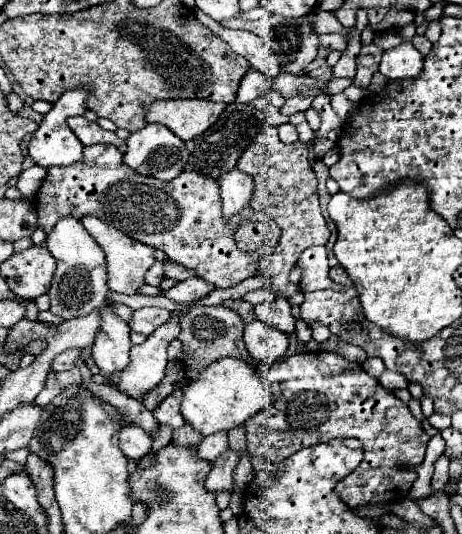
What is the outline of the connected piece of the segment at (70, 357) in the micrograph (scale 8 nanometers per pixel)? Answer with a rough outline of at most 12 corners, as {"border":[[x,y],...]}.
{"border":[[67,349],[55,357],[55,371],[73,369],[75,361],[83,357],[81,349]]}

